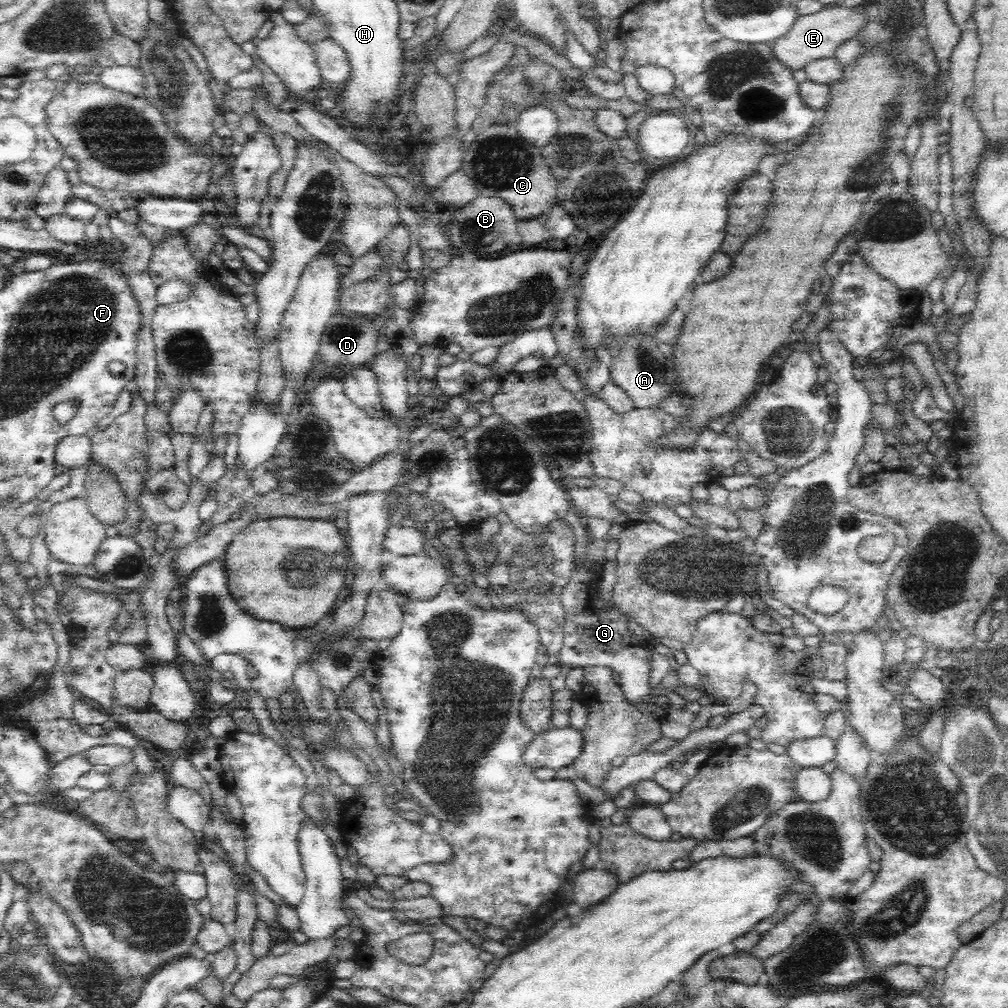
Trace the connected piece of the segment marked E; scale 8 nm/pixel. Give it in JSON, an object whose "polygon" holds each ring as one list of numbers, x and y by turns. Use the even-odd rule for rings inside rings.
{"polygon":[[868,3,854,8,823,8,816,14,797,17,791,29,783,37,770,43,773,57,791,71,800,70,814,60,830,58,842,42,854,37,860,27,865,25,864,12,867,6]]}

